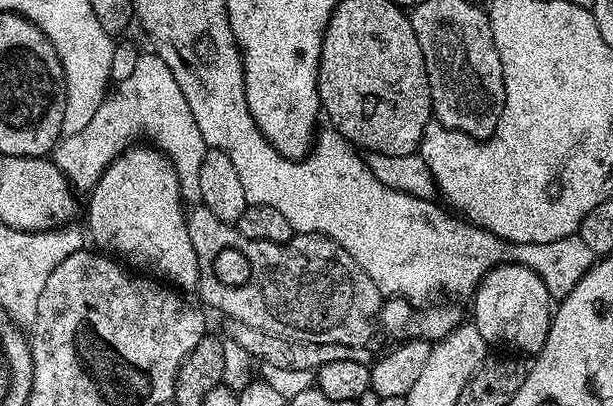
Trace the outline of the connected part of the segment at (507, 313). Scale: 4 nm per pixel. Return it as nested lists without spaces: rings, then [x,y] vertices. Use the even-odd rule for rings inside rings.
[[[501,263],[498,267],[492,267],[481,278],[480,285],[471,296],[471,302],[473,302],[471,322],[477,326],[485,343],[494,348],[514,347],[517,351],[530,353],[543,349],[555,307],[543,277],[527,269],[527,265]]]

